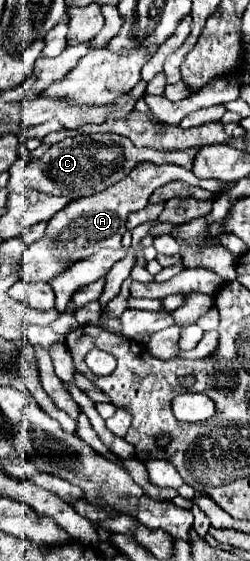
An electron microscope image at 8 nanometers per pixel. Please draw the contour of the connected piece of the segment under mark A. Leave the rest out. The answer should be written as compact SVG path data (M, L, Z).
M143 161L131 169L131 173L111 185L109 189L95 193L91 197L81 197L71 201L65 209L57 211L53 219L49 221L45 235L35 241L33 245L27 247L21 259L21 279L23 281L49 281L57 277L61 271L65 271L73 261L85 259L87 255L95 253L99 247L109 247L109 249L121 249L121 235L127 231L125 221L131 211L139 211L149 203L151 193L169 183L169 181L187 181L189 185L197 185L203 189L209 189L211 193L219 193L225 183L217 179L197 179L189 169L177 167L177 165L153 165L149 161Z

